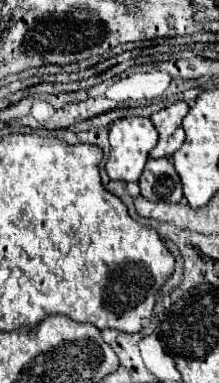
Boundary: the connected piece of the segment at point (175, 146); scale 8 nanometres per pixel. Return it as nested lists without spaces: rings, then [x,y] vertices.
[[[175,102],[159,112],[153,112],[149,118],[159,134],[155,148],[149,152],[149,158],[171,158],[175,150],[179,150],[185,142],[181,120],[189,112],[187,102]]]

